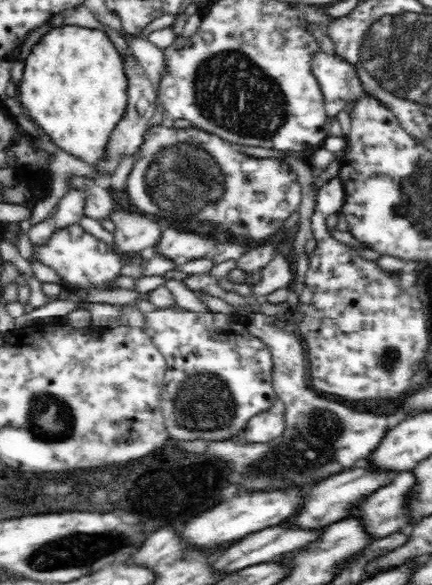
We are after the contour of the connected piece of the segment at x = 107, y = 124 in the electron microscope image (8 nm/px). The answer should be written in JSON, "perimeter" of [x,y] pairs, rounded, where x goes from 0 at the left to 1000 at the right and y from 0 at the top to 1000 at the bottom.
{"perimeter":[[[176,46],[130,48],[130,53],[120,53],[116,60],[104,60],[76,82],[74,94],[65,96],[65,104],[58,108],[56,138],[46,142],[46,162],[51,162],[51,168],[42,169],[44,176],[51,178],[58,197],[67,203],[67,212],[83,212],[83,215],[102,222],[102,229],[120,239],[125,248],[139,251],[144,258],[150,258],[164,268],[225,289],[248,275],[252,268],[250,260],[245,260],[250,258],[250,244],[259,239],[259,231],[266,227],[273,214],[289,203],[299,183],[296,126],[292,126],[292,113],[287,113],[287,103],[282,103],[273,82],[264,79],[250,62],[236,60],[236,55],[208,53],[208,50],[176,50]]]}

